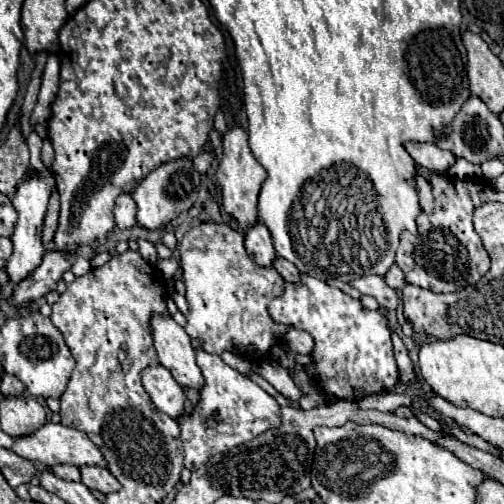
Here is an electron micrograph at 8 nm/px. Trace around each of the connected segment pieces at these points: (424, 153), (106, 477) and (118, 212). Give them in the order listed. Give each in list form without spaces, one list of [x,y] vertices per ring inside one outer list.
[[[406,143],[404,149],[410,153],[416,165],[422,165],[430,171],[448,171],[448,167],[456,161],[450,151],[438,149],[434,143]]]
[[[84,465],[84,467],[80,467],[80,473],[82,473],[82,483],[88,489],[96,489],[96,491],[102,491],[102,493],[112,493],[112,491],[120,489],[120,483],[104,467]]]
[[[122,193],[116,199],[114,207],[114,217],[116,217],[116,227],[118,229],[130,229],[136,223],[136,203],[130,193]]]

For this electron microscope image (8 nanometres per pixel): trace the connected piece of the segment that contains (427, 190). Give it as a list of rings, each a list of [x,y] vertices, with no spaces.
[[[417,175],[416,184],[419,189],[419,204],[427,214],[434,212],[434,198],[429,182],[421,175]]]

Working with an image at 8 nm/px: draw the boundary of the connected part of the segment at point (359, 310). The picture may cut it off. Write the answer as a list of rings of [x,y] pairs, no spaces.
[[[306,273],[300,275],[300,281],[302,283],[286,283],[284,291],[270,301],[268,313],[276,323],[312,335],[312,363],[304,367],[312,383],[328,397],[344,401],[360,401],[368,395],[392,391],[400,379],[400,371],[394,359],[388,319],[382,311],[368,311],[360,299],[352,299]]]

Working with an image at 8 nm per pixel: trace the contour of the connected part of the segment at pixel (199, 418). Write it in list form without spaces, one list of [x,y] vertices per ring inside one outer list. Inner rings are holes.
[[[200,349],[196,353],[196,363],[204,375],[204,385],[200,387],[200,399],[194,409],[180,415],[176,421],[180,425],[180,439],[184,445],[184,467],[190,471],[200,469],[212,455],[224,453],[230,447],[242,445],[270,427],[278,427],[280,405],[256,383],[228,367],[220,355],[206,353]]]

